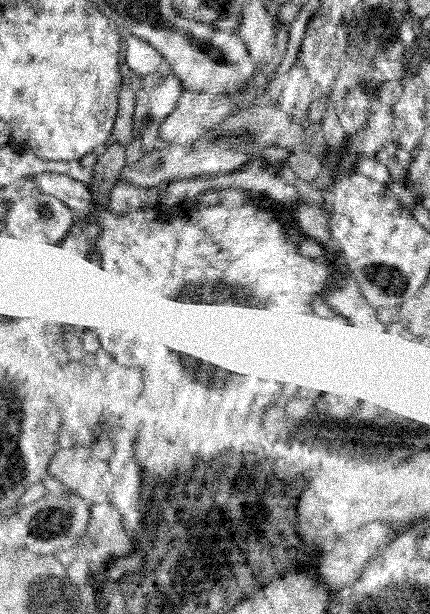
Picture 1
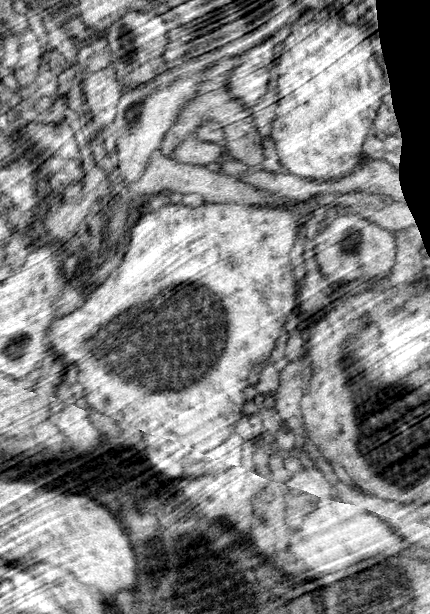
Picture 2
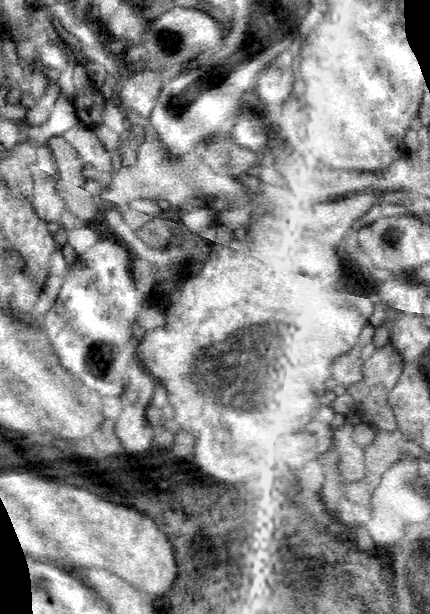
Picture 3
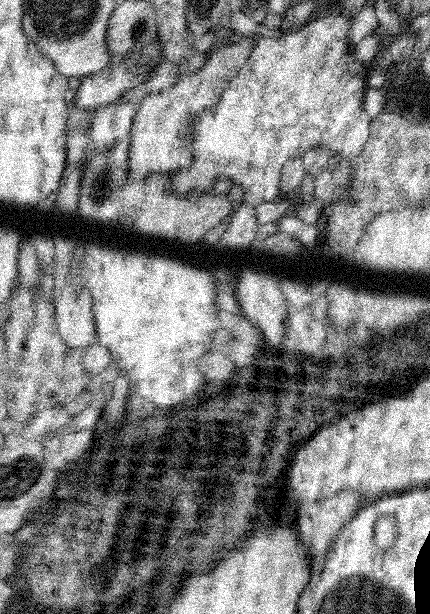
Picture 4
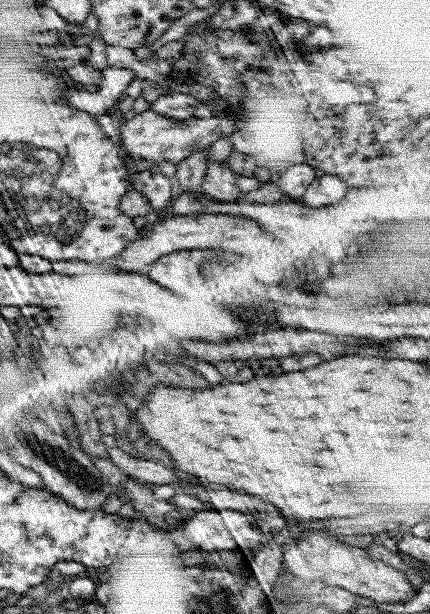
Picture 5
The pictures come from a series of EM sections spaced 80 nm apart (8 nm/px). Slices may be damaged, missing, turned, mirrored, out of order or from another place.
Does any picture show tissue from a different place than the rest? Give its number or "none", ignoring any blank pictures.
5

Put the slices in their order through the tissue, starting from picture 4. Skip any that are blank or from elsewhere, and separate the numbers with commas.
4, 1, 3, 2

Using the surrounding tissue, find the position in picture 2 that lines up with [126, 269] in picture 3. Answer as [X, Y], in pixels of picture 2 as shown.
[66, 265]

